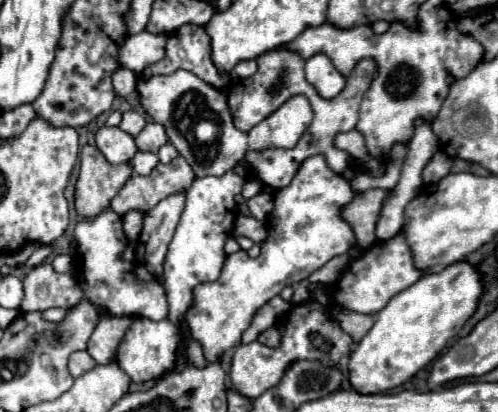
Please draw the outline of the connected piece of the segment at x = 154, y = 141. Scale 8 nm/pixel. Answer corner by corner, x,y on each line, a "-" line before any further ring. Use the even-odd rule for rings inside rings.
149,122
143,132
139,133
139,136
135,139
138,149
143,152
157,152
163,144
167,144
167,132
163,128
163,124
155,124
155,122

